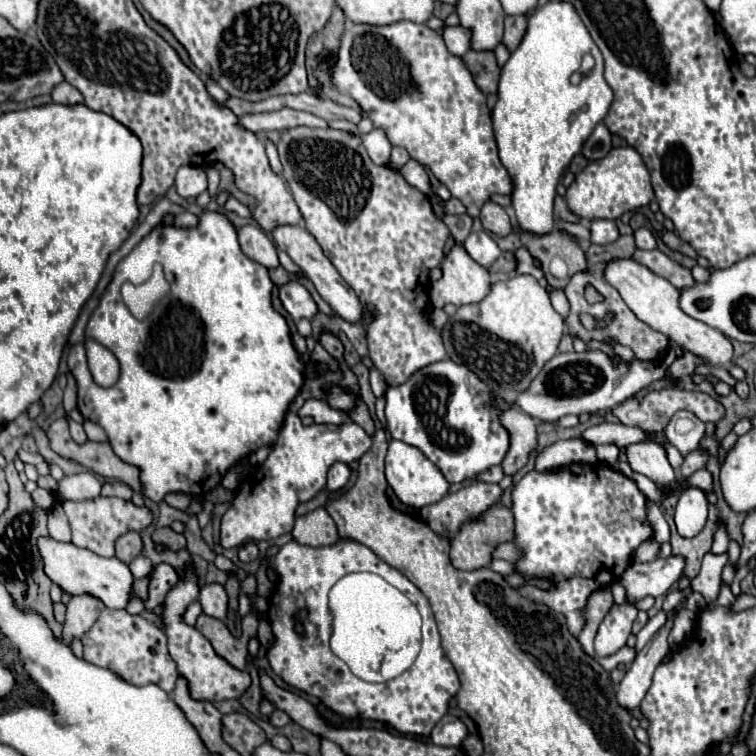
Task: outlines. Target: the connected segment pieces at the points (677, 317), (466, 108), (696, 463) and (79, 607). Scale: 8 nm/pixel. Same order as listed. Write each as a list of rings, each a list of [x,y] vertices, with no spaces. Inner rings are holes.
[[[613,258],[613,260],[609,260],[605,264],[603,276],[621,294],[623,302],[631,308],[631,312],[639,320],[649,324],[653,330],[665,334],[667,338],[675,340],[675,344],[679,344],[685,350],[697,354],[699,358],[711,362],[713,366],[727,366],[731,362],[733,346],[731,346],[729,338],[725,334],[721,334],[719,330],[709,328],[707,324],[703,324],[699,320],[693,320],[691,316],[681,312],[681,308],[677,304],[677,292],[679,290],[671,282],[667,282],[665,278],[653,274],[649,268],[635,262],[633,258]]]
[[[347,20],[341,52],[333,68],[333,86],[349,90],[361,108],[369,112],[375,128],[381,128],[393,146],[407,148],[413,160],[429,168],[433,176],[449,188],[453,198],[459,198],[465,204],[471,218],[479,216],[483,202],[491,194],[511,194],[511,178],[497,158],[491,110],[487,108],[485,94],[477,88],[465,60],[449,54],[443,38],[435,30],[415,22],[369,26]]]
[[[699,448],[699,450],[691,452],[691,454],[685,458],[683,466],[681,466],[681,476],[687,478],[687,476],[691,476],[693,472],[705,468],[705,466],[707,466],[707,460],[709,460],[709,454],[707,454],[705,448]]]
[[[71,596],[71,602],[67,604],[67,618],[63,622],[61,642],[65,646],[71,646],[75,638],[81,638],[85,632],[89,632],[103,608],[105,606],[101,600],[93,596]]]

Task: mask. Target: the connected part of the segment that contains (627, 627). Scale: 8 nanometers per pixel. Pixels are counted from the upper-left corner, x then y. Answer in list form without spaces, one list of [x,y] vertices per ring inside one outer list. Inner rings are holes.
[[[613,604],[595,636],[595,654],[609,656],[625,646],[631,634],[631,624],[637,618],[637,608],[631,604]]]

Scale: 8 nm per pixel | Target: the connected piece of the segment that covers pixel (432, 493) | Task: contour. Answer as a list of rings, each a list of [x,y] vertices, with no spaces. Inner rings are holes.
[[[391,440],[389,442],[389,452],[385,458],[385,477],[389,486],[393,488],[393,492],[397,494],[397,498],[413,508],[423,508],[429,504],[439,502],[445,494],[447,494],[447,480],[443,478],[443,474],[429,464],[429,460],[425,460],[423,452],[401,442],[401,440]]]

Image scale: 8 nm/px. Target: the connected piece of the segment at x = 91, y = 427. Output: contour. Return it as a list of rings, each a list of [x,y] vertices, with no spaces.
[[[85,420],[85,424],[83,424],[83,426],[85,426],[87,438],[89,438],[91,442],[107,442],[107,434],[105,434],[105,430],[103,430],[99,424]]]

